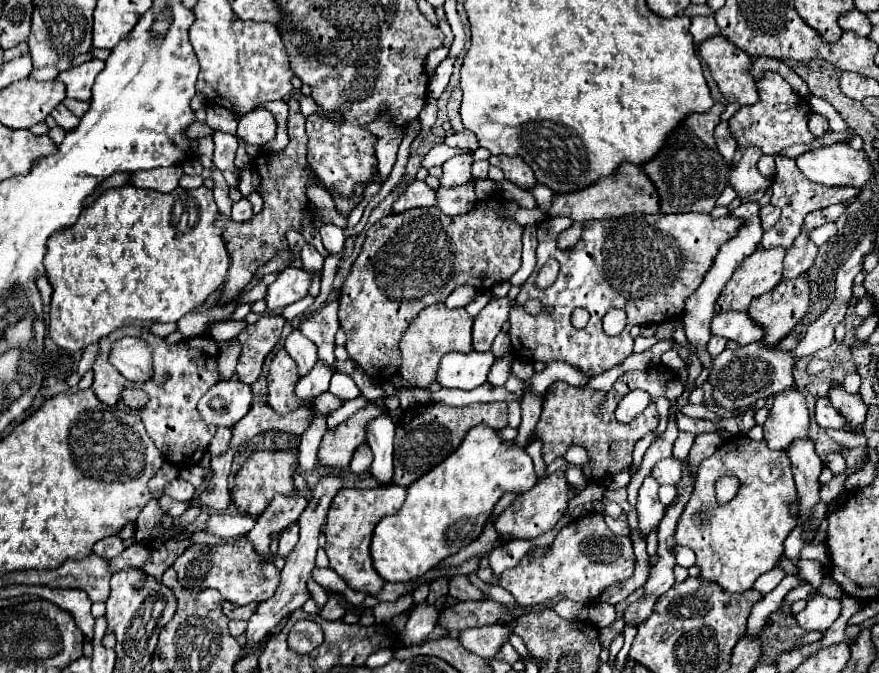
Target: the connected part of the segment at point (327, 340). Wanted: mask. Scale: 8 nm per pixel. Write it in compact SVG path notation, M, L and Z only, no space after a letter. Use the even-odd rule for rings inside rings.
M339 297L325 303L319 311L315 311L311 317L301 321L299 329L305 337L309 337L319 347L319 359L323 359L331 369L335 369L335 333L339 329Z

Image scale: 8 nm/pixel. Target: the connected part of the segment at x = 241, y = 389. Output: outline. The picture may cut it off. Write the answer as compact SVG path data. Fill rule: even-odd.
M237 377L215 383L199 401L201 419L209 425L233 427L251 407L251 387Z

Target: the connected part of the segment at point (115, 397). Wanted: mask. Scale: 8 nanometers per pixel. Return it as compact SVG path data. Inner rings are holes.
M109 345L101 347L101 351L97 353L97 359L93 363L93 373L95 381L91 389L95 391L97 399L101 399L101 403L105 405L129 411L129 407L121 403L121 389L129 387L129 381L121 377L121 373L117 373L117 369L109 363Z

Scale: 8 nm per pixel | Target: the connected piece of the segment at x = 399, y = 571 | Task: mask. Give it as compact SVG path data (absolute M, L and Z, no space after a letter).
M479 424L467 431L461 447L407 491L407 499L391 517L383 517L371 539L375 571L385 581L411 581L479 537L499 497L507 491L529 491L537 483L533 461L523 451L501 441L497 431Z

